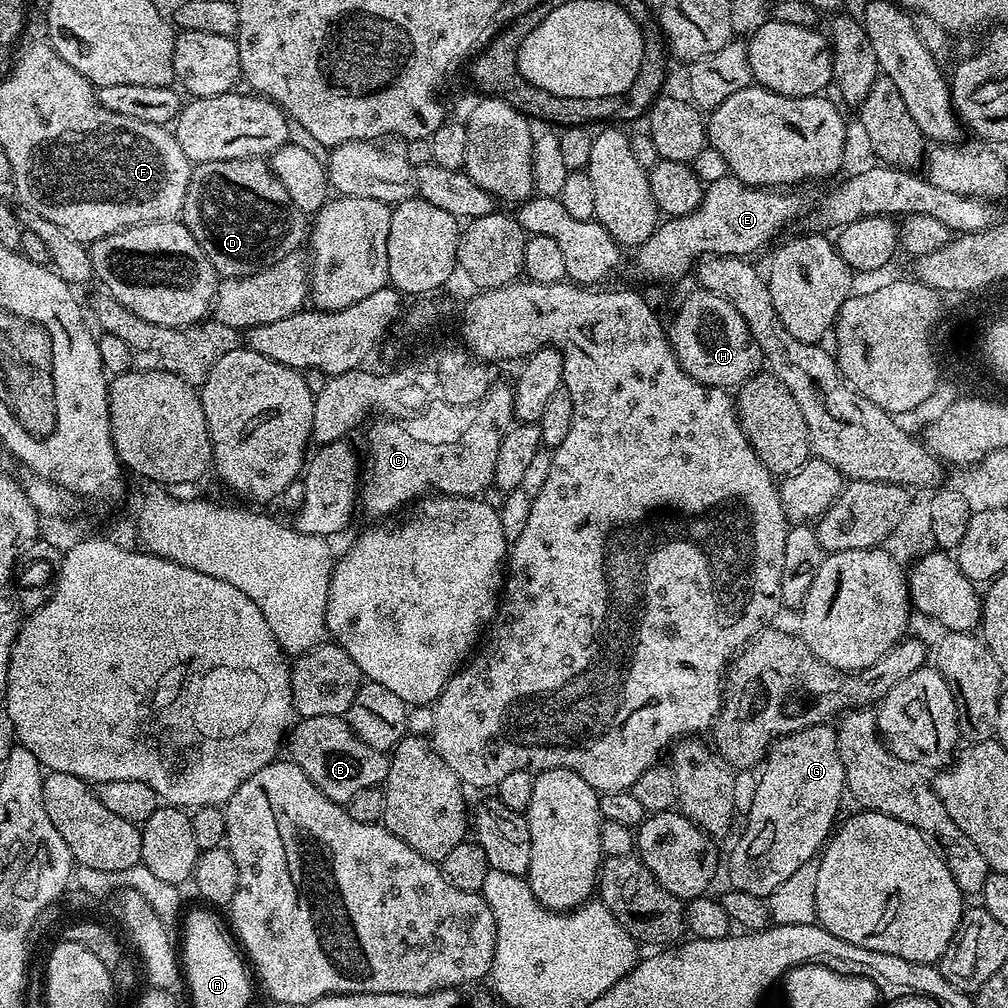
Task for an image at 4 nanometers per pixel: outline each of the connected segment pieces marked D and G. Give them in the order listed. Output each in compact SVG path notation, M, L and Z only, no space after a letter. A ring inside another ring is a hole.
M264 158L219 160L195 165L186 186L182 223L190 230L190 234L194 234L198 246L202 246L216 273L224 278L249 276L258 270L274 266L274 262L282 262L282 258L293 255L299 249L296 247L299 244L301 247L306 240L305 213L294 206L290 194L286 194L286 186L278 182L272 173L271 163Z
M816 724L780 737L769 749L763 768L757 777L758 789L750 795L744 832L729 858L727 856L726 868L728 864L729 887L733 891L768 898L795 870L821 851L837 823L836 816L847 787L839 733L833 725Z

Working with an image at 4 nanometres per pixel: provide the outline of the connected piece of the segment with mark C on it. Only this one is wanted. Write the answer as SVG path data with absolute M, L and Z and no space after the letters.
M504 382L497 383L496 386L498 391L493 392L488 403L484 404L484 409L480 411L479 419L472 424L471 431L468 431L463 446L432 448L426 444L417 444L385 418L377 419L377 424L369 423L368 456L366 452L366 467L362 472L358 493L358 504L362 512L376 516L372 518L388 518L429 494L476 498L484 494L480 492L491 489L498 466L500 443L514 420L512 388Z

